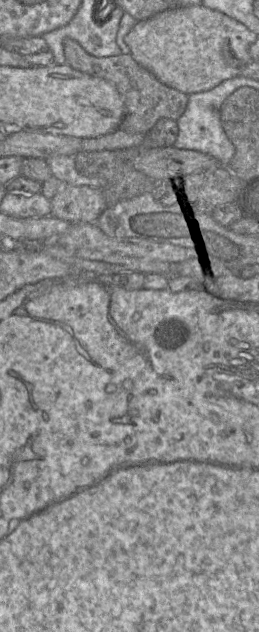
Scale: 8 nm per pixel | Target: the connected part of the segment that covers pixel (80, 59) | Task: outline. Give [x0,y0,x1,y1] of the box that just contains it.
[63,41,188,134]

